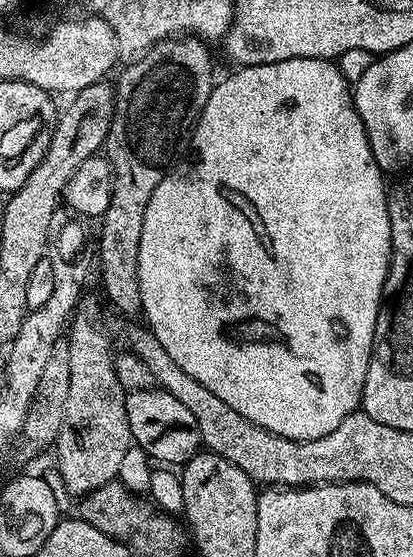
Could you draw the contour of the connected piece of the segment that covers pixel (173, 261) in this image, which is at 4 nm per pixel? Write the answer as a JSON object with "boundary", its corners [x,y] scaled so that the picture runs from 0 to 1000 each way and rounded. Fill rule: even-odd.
{"boundary":[[[714,102],[673,113],[634,113],[632,117],[593,117],[574,122],[571,131],[554,135],[545,145],[525,144],[513,154],[508,178],[499,178],[499,192],[484,208],[484,219],[465,239],[462,266],[475,266],[475,291],[465,296],[465,318],[424,318],[409,314],[373,336],[373,350],[363,350],[363,364],[354,364],[354,393],[344,393],[344,436],[334,443],[334,508],[344,522],[344,569],[358,575],[368,600],[402,623],[402,637],[460,673],[460,680],[479,680],[489,695],[518,702],[538,724],[567,731],[576,745],[596,745],[605,759],[654,774],[663,781],[683,781],[692,788],[714,792],[748,792],[799,781],[838,745],[864,740],[881,718],[881,689],[886,688],[886,666],[896,659],[896,637],[901,618],[910,600],[910,575],[920,557],[920,540],[930,533],[930,510],[939,499],[939,476],[949,469],[949,431],[944,429],[944,379],[939,377],[939,339],[930,332],[932,305],[915,300],[906,285],[906,271],[896,271],[896,257],[886,235],[877,228],[877,214],[862,197],[862,187],[852,181],[855,162],[847,149],[823,131],[821,115],[782,102]]]}

